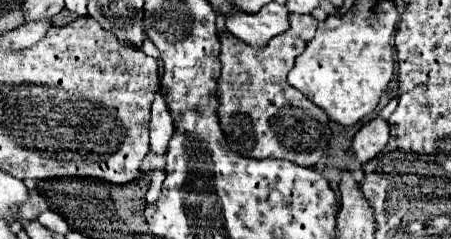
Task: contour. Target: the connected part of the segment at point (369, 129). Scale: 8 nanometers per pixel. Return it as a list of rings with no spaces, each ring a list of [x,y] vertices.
[[[381,118],[367,122],[357,134],[357,160],[361,164],[373,160],[389,140],[389,124]]]

